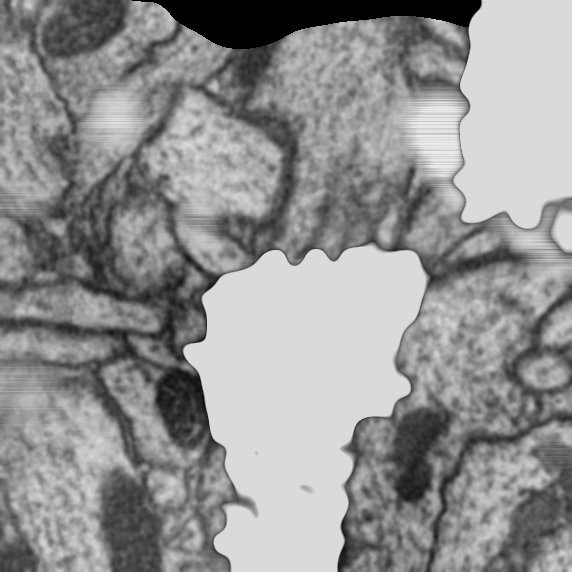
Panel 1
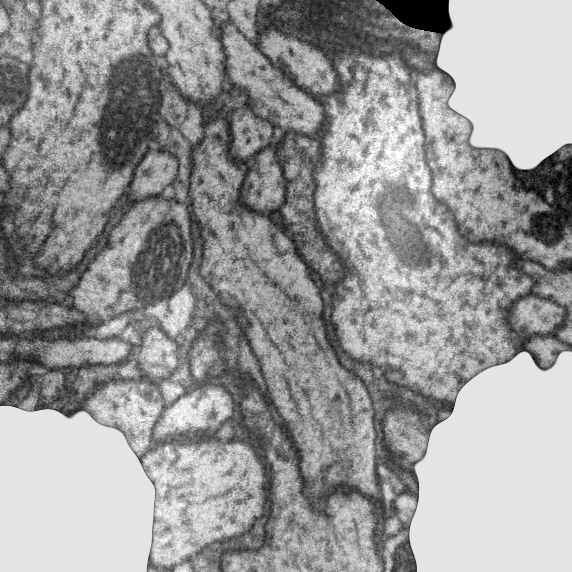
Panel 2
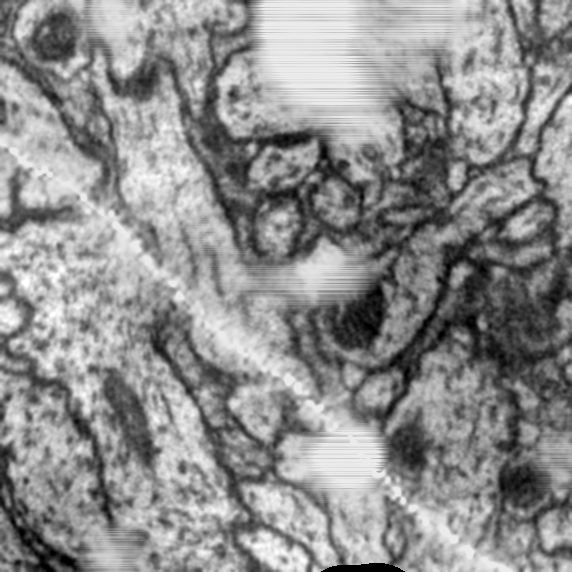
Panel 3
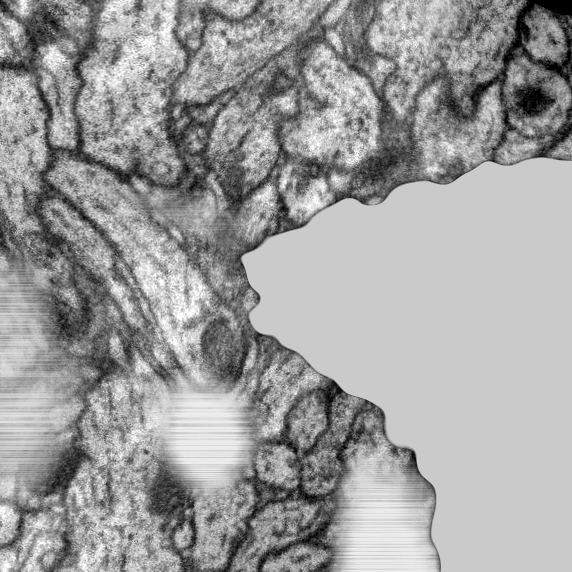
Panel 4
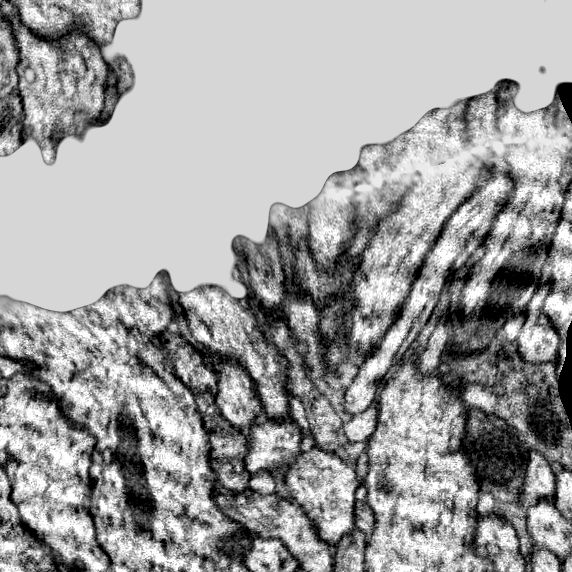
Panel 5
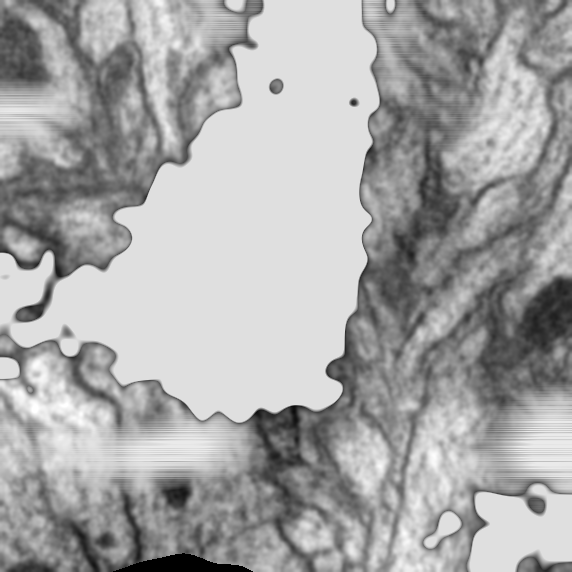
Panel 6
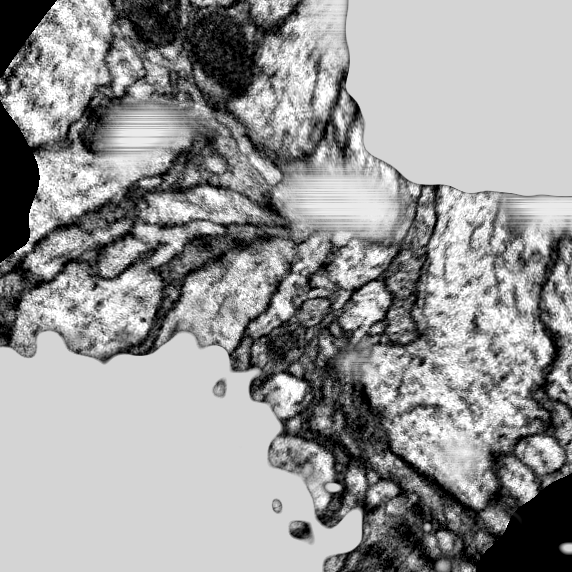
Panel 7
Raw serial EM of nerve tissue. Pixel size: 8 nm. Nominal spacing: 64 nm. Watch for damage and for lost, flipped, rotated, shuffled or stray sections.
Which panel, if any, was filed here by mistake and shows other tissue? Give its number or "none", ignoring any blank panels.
none

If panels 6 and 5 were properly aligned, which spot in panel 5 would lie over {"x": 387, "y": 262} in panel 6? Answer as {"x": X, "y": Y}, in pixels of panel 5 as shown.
{"x": 342, "y": 293}

